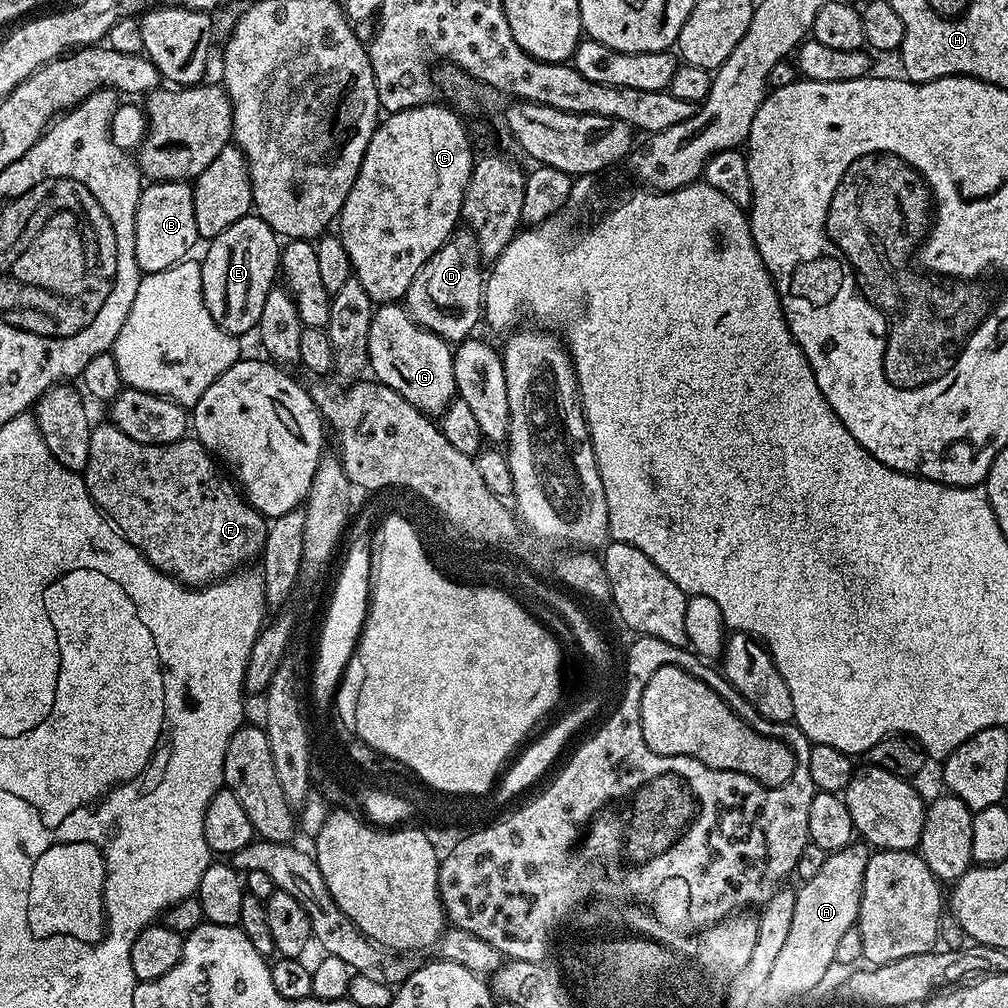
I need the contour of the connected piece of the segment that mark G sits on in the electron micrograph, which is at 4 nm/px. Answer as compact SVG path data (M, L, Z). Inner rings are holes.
M403 303L381 304L372 313L367 356L371 375L425 414L441 413L456 396L453 351L449 341L418 326Z

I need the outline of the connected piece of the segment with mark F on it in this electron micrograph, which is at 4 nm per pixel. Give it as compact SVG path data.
M110 422L104 424L97 423L90 434L90 454L88 461L83 470L84 485L88 488L88 493L92 495L92 500L96 503L97 508L116 525L128 541L133 544L142 553L148 561L159 570L172 576L175 580L189 586L203 586L214 584L217 580L224 579L225 576L232 575L233 572L243 569L247 560L255 561L260 552L264 549L266 534L268 533L269 521L253 504L248 503L247 499L238 491L237 485L231 479L224 480L224 476L219 472L217 461L211 452L207 452L200 441L195 438L185 438L178 442L169 444L143 444L134 442L134 438L126 438L122 430L118 430Z

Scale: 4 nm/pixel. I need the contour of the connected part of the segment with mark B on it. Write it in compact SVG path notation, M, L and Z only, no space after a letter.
M182 180L149 183L140 193L134 226L134 254L141 273L174 267L191 253L188 251L195 244L198 244L198 237L194 226L192 184Z

